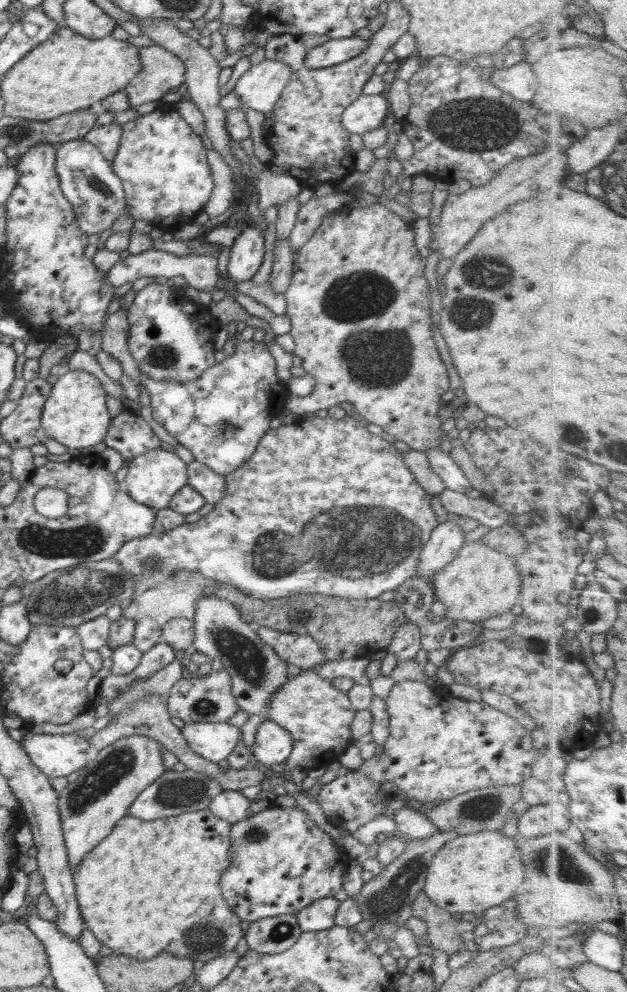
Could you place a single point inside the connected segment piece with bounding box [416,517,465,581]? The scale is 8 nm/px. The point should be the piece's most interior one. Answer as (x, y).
(445, 541)

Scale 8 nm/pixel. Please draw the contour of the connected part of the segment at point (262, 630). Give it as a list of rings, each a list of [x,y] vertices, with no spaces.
[[[268,626],[255,627],[258,636],[287,664],[301,669],[315,670],[328,658],[322,653],[321,646],[310,635],[290,634],[289,632],[270,630]]]

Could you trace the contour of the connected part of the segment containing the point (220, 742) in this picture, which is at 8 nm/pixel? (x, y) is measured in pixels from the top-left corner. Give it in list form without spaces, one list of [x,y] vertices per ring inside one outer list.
[[[227,722],[179,724],[189,747],[206,761],[225,764],[228,755],[240,742],[240,727]]]

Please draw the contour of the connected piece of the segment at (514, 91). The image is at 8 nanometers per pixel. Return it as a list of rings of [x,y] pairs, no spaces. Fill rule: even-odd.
[[[519,62],[508,68],[501,68],[493,73],[490,72],[489,83],[511,94],[516,100],[532,103],[532,98],[536,94],[538,79],[534,76],[534,71],[527,62]]]

